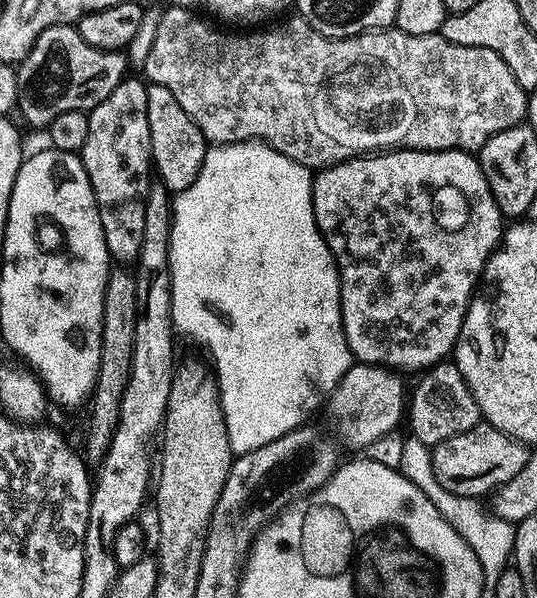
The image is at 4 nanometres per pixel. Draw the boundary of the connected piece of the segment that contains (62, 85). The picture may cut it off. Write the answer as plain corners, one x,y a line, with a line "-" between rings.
73,25
49,26
36,40
32,52
17,67
18,71
18,105
17,113
26,117
30,126
49,127
60,112
72,112
73,110
93,110
96,104
100,104
113,92
127,77
128,58
125,53
117,50
101,50
92,44
88,44
77,32

